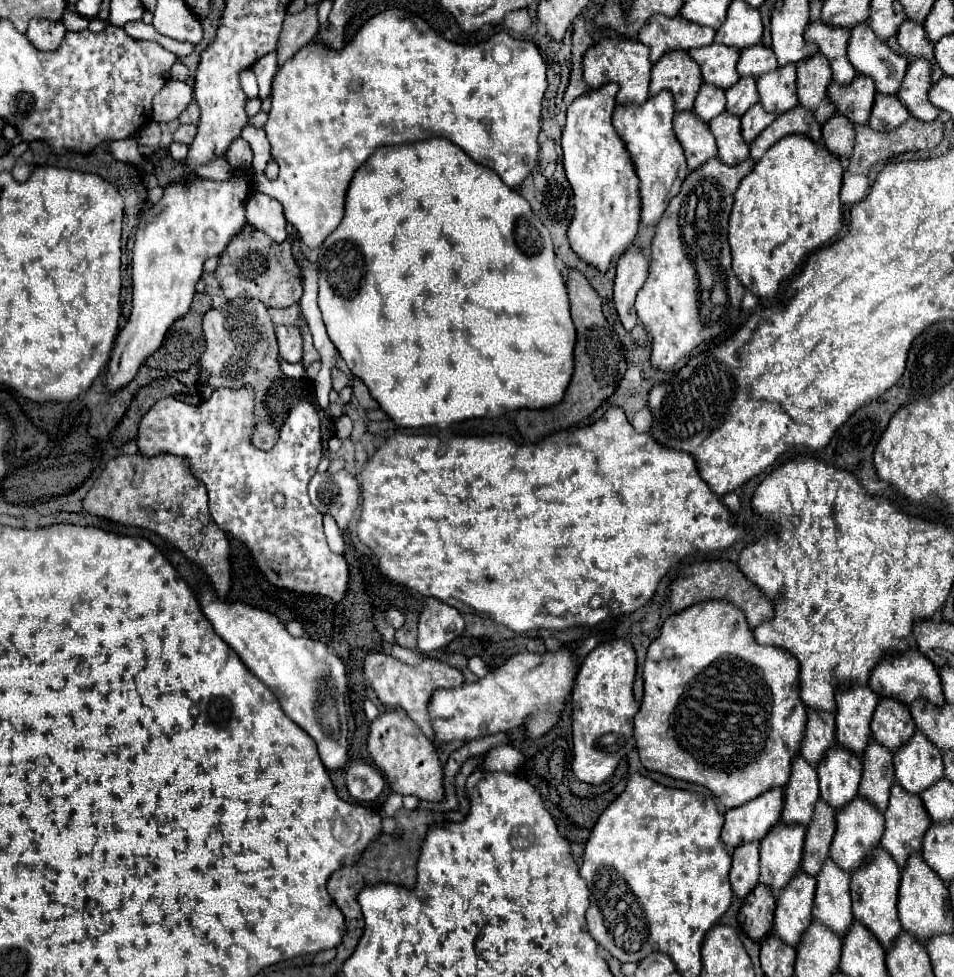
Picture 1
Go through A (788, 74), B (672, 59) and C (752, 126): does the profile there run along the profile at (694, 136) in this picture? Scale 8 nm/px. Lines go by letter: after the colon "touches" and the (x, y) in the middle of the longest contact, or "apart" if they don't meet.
A: apart
B: touches (683, 111)
C: apart

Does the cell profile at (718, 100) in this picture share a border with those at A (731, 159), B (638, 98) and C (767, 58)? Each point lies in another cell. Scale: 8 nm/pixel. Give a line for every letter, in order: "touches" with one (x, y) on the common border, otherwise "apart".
A: touches (716, 117)
B: apart
C: apart

